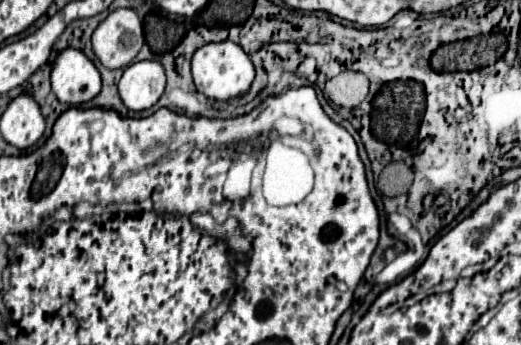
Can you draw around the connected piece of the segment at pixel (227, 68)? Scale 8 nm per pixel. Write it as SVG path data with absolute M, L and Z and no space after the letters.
M232 40L224 42L210 42L200 46L192 56L192 78L198 92L206 94L214 100L230 100L234 96L242 96L248 92L254 80L254 66L248 54Z

